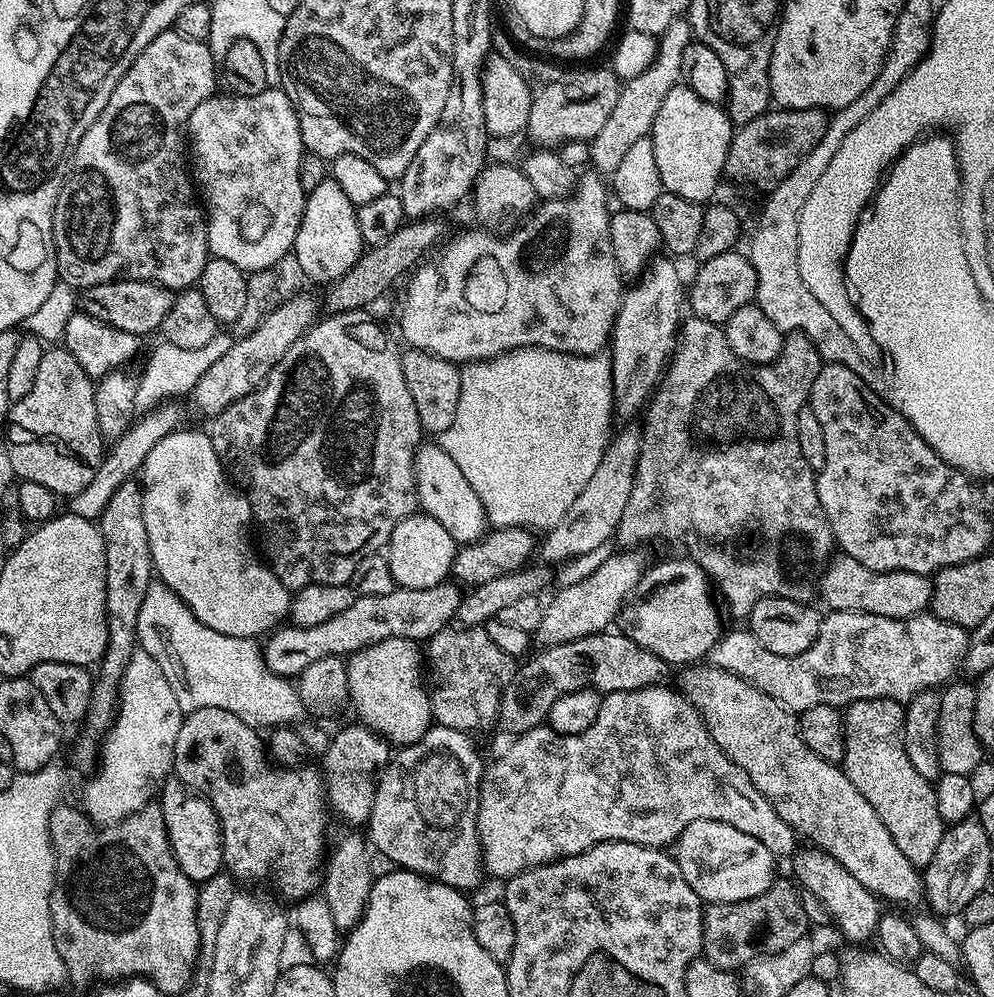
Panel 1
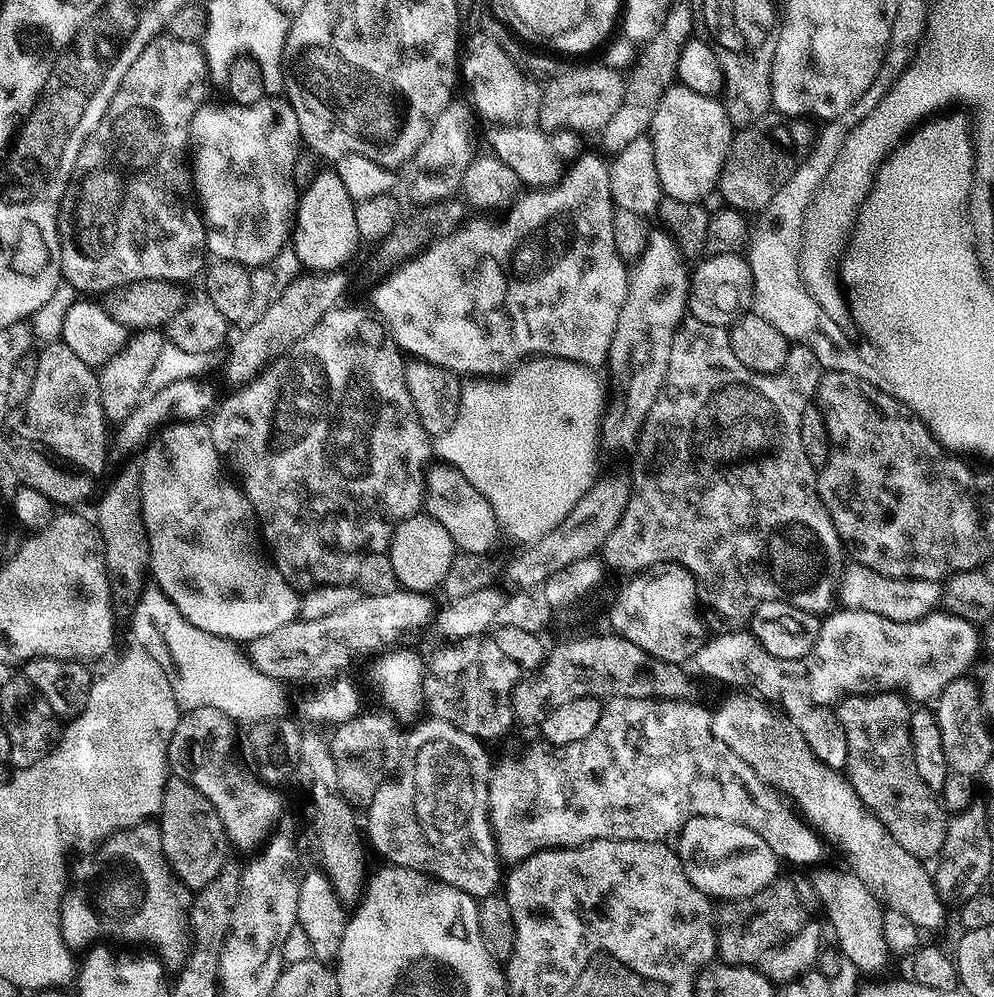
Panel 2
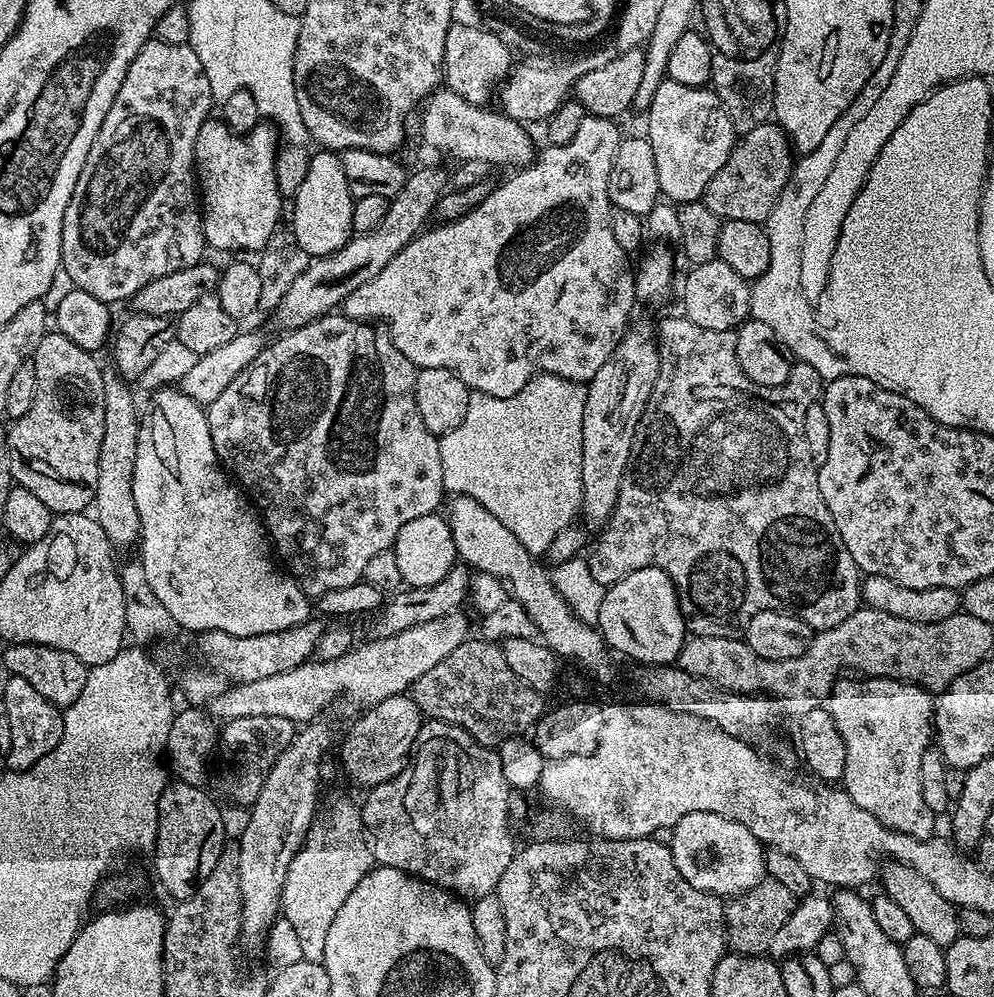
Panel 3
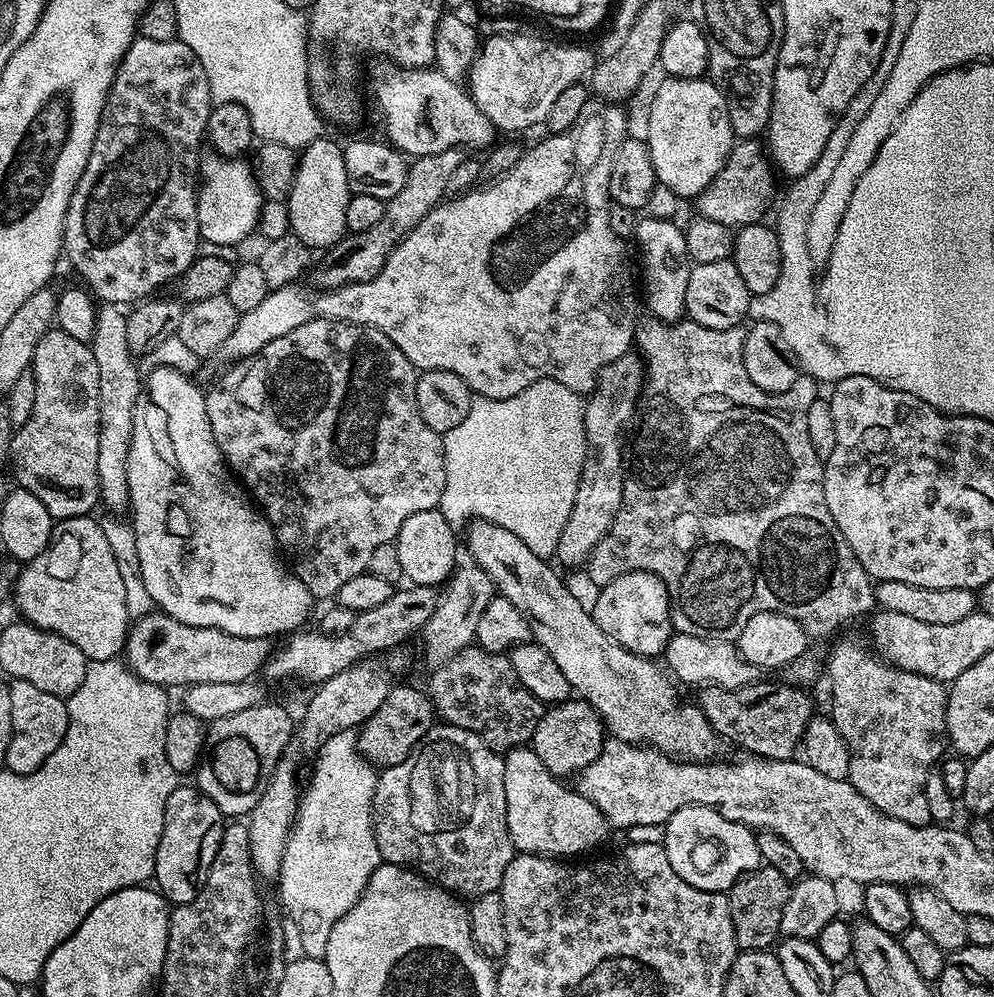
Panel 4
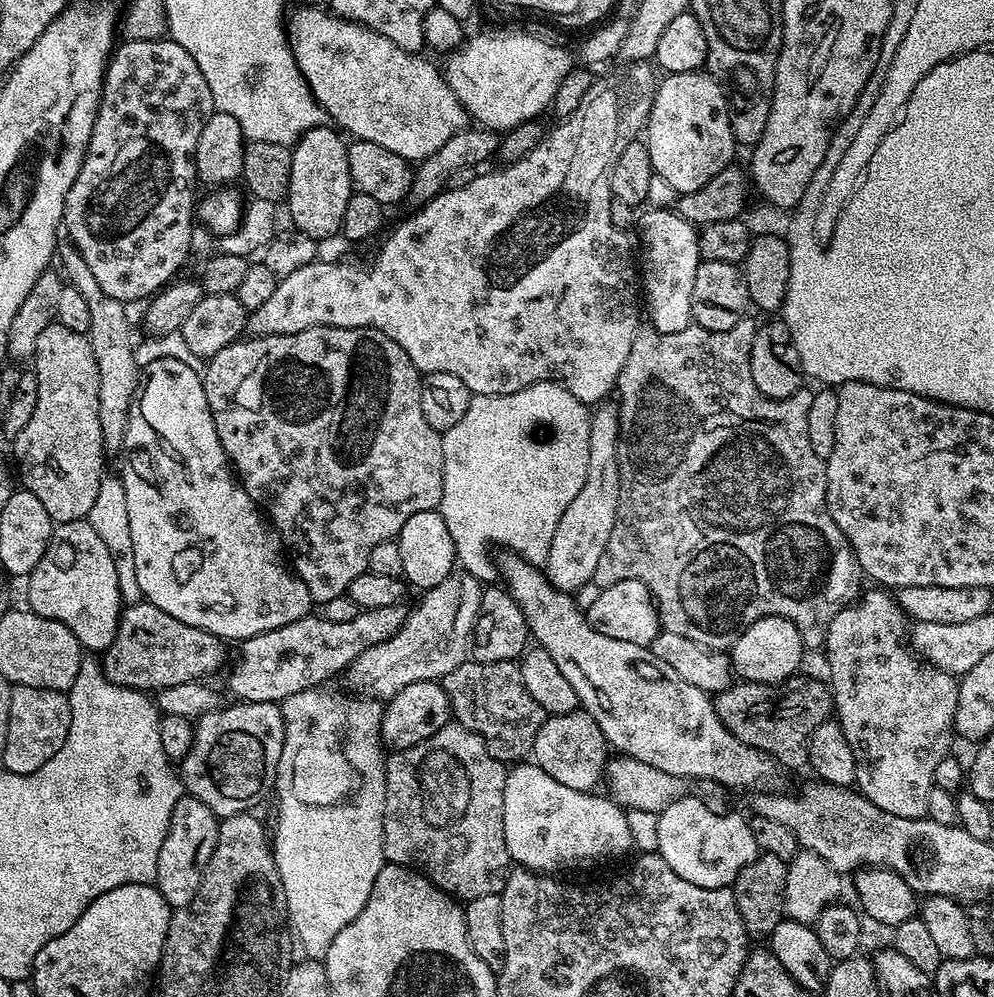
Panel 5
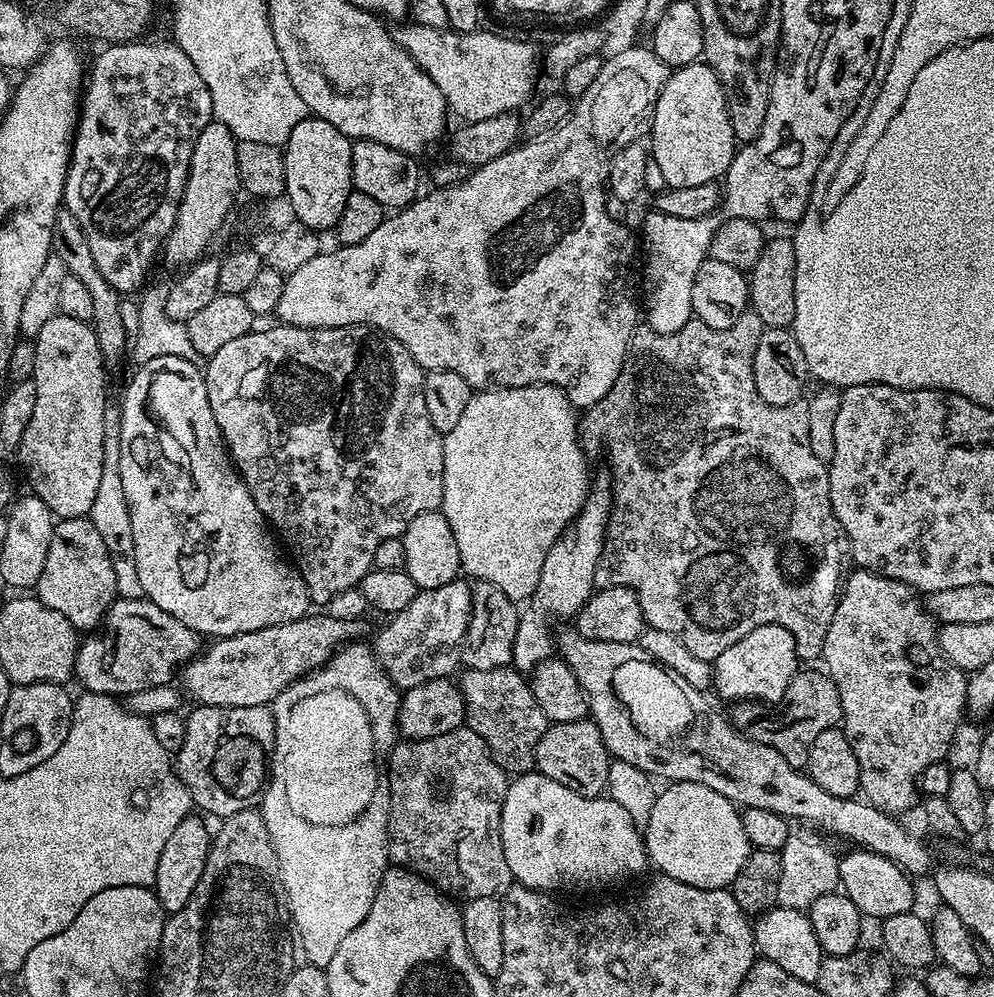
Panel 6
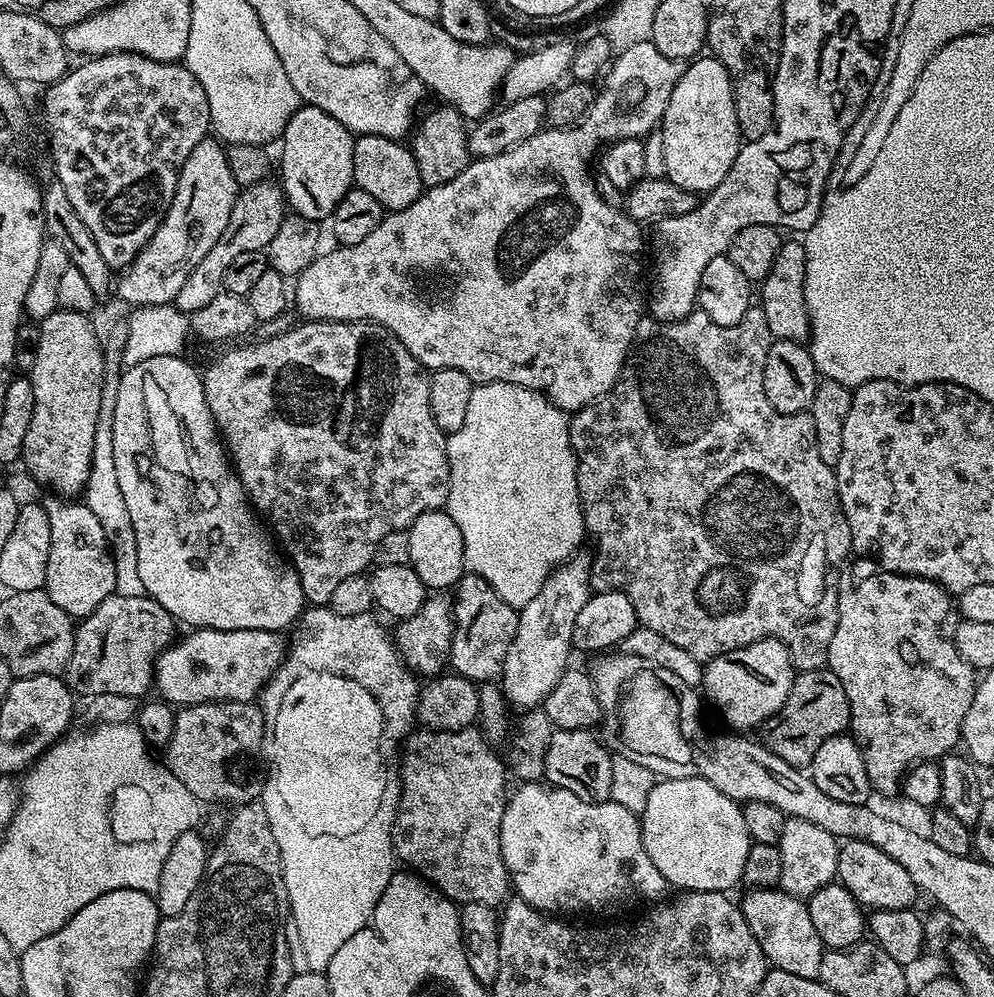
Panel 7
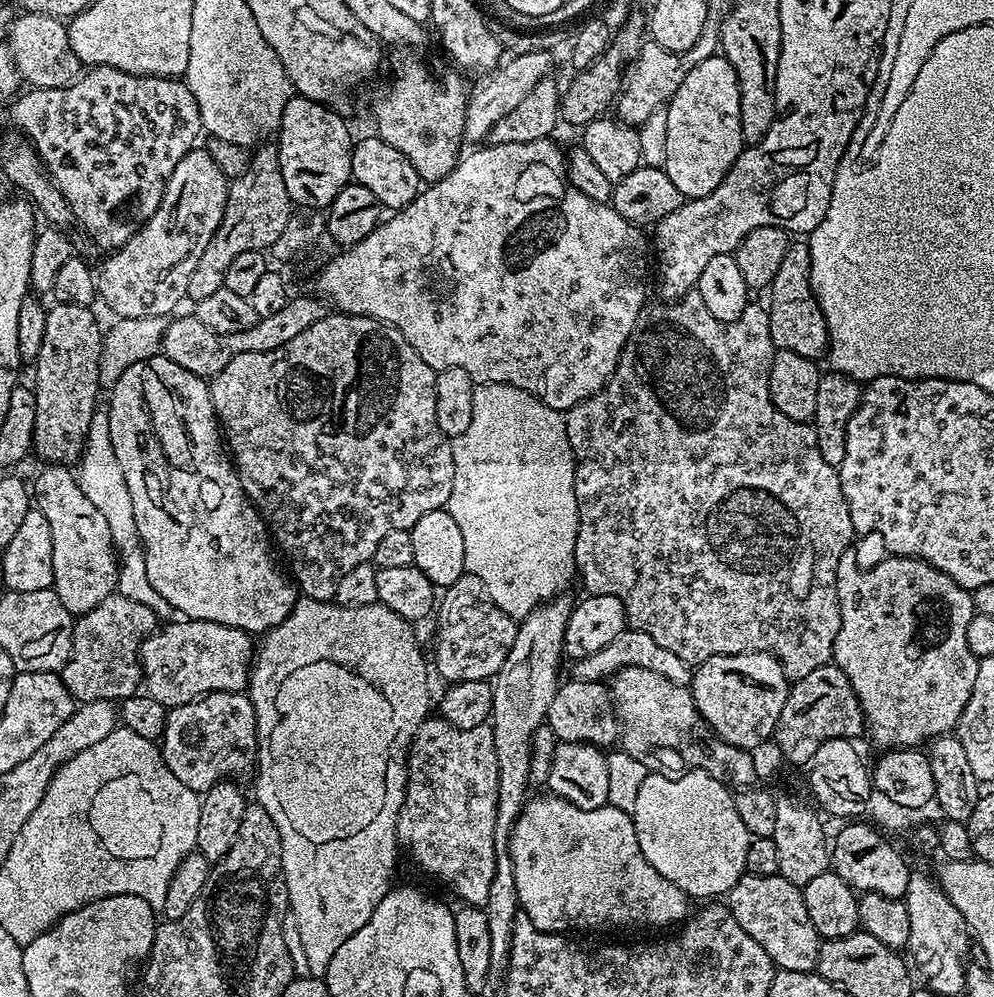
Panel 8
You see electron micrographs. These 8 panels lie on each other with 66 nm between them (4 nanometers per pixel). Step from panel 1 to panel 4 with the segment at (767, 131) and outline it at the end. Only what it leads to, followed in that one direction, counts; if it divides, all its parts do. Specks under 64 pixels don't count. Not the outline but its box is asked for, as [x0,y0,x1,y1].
[695,138,778,230]

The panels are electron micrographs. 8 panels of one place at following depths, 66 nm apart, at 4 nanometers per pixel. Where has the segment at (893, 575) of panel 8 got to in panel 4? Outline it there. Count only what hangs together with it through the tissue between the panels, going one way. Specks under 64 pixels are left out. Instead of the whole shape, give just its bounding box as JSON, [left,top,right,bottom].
[828,640,948,826]

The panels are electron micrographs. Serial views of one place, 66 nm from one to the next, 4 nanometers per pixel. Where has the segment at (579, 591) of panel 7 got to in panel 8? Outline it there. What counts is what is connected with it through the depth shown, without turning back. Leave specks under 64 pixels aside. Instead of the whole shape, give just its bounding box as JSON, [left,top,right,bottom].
[484,594,574,980]

